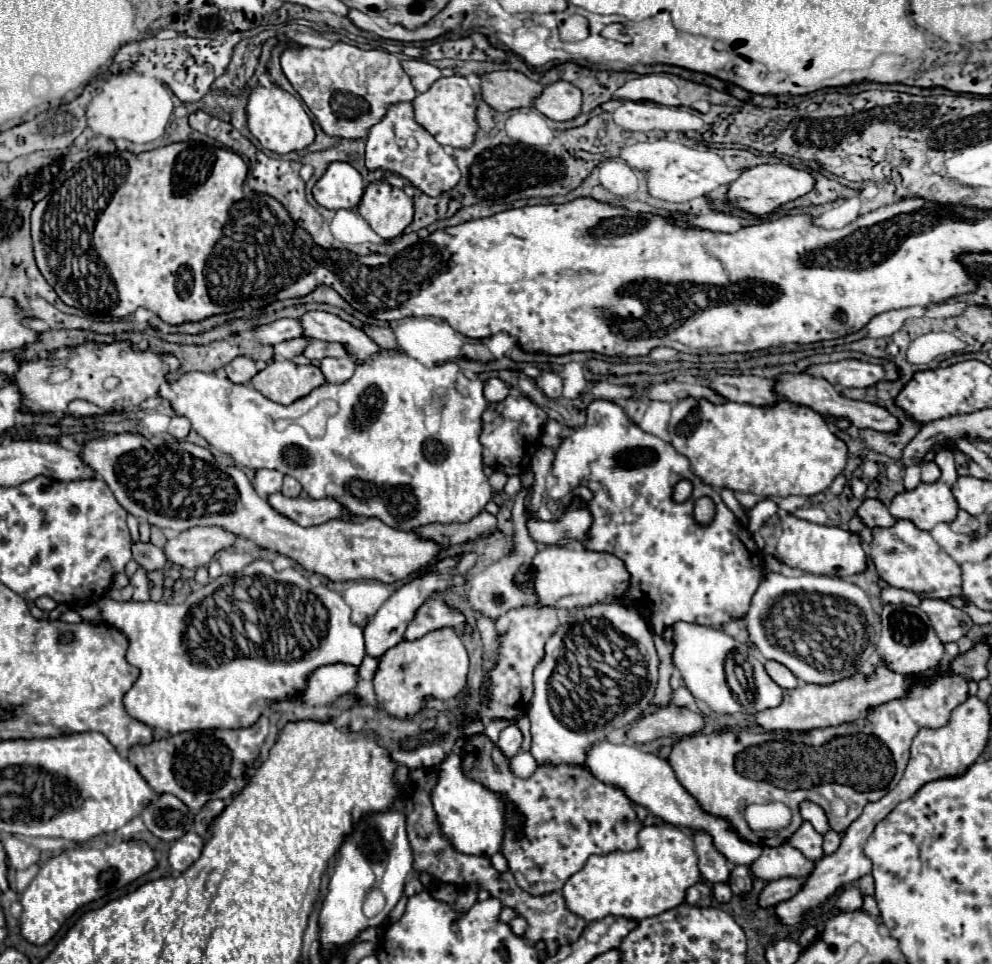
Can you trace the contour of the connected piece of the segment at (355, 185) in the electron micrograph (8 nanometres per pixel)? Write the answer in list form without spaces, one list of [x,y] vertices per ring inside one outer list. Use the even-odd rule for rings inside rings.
[[[347,162],[329,164],[323,178],[315,184],[313,196],[319,206],[329,210],[357,210],[365,192],[365,182],[361,174]]]

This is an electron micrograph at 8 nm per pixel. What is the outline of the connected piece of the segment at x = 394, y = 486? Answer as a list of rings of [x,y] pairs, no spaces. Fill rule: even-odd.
[[[381,352],[379,356],[375,356],[373,360],[369,360],[369,364],[361,364],[357,366],[355,374],[351,380],[347,380],[345,384],[323,384],[321,388],[315,388],[309,396],[289,404],[289,406],[281,406],[269,398],[265,398],[261,392],[257,392],[251,384],[233,384],[227,378],[224,368],[220,368],[214,374],[207,372],[187,372],[183,374],[179,380],[171,382],[171,388],[175,392],[175,398],[171,400],[171,408],[175,410],[177,416],[185,416],[191,420],[193,430],[203,436],[213,448],[217,448],[219,452],[227,454],[233,458],[233,462],[241,468],[249,468],[249,470],[261,470],[261,468],[269,468],[269,470],[279,470],[287,476],[293,476],[301,482],[303,490],[309,494],[309,498],[313,500],[321,500],[321,498],[333,498],[337,500],[345,510],[347,510],[347,518],[379,518],[381,522],[385,522],[387,526],[395,528],[395,530],[403,530],[403,532],[415,532],[415,528],[419,526],[427,526],[427,524],[463,524],[473,520],[479,512],[485,510],[485,504],[491,500],[493,490],[487,482],[487,476],[483,474],[483,462],[481,462],[481,442],[479,442],[479,434],[481,434],[481,414],[487,408],[487,400],[483,396],[483,382],[481,380],[469,380],[461,368],[455,362],[449,364],[437,364],[437,366],[423,366],[421,362],[413,360],[407,354],[401,352]],[[321,400],[333,400],[337,402],[339,410],[335,416],[331,416],[327,420],[327,430],[321,438],[311,438],[307,431],[299,424],[299,418],[306,415],[309,410],[316,407]]]

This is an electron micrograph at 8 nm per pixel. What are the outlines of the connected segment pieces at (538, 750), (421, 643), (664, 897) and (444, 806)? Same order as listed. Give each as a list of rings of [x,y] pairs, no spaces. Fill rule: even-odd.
[[[597,602],[593,606],[587,606],[579,612],[575,612],[565,624],[561,624],[557,628],[555,634],[551,634],[551,638],[545,644],[545,654],[533,672],[535,694],[531,698],[527,716],[531,720],[531,736],[533,736],[531,754],[535,756],[537,764],[583,764],[585,762],[585,748],[589,748],[589,744],[595,744],[597,740],[603,740],[607,736],[607,732],[611,732],[615,728],[629,726],[633,720],[637,720],[653,704],[653,692],[657,686],[657,666],[659,666],[659,658],[657,658],[657,652],[653,646],[651,628],[647,626],[647,622],[641,618],[641,614],[635,608],[629,608],[625,604],[599,604]]]
[[[443,628],[441,632],[429,632],[429,636],[423,636],[413,644],[401,642],[397,648],[391,648],[379,660],[379,670],[373,682],[379,704],[385,712],[395,718],[409,718],[423,708],[425,696],[449,700],[461,694],[467,682],[467,670],[469,658],[461,638],[451,628]]]
[[[669,824],[643,826],[637,850],[615,850],[607,856],[589,856],[585,866],[563,886],[563,898],[567,908],[587,922],[603,920],[605,916],[643,920],[683,904],[687,888],[699,880],[701,872],[697,868],[697,854],[691,836]]]
[[[451,752],[439,764],[437,784],[431,790],[433,810],[437,814],[437,824],[443,836],[453,844],[453,848],[461,854],[477,854],[491,856],[499,852],[503,840],[503,808],[501,798],[495,792],[489,792],[485,786],[469,780],[461,772],[459,754]]]

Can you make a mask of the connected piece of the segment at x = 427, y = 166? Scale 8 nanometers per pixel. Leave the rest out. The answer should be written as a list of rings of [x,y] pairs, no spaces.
[[[409,102],[389,106],[385,118],[371,128],[365,148],[365,166],[371,172],[381,170],[381,172],[399,174],[427,196],[439,196],[443,192],[449,192],[461,180],[457,162],[421,124],[417,124],[413,116],[413,104]]]

